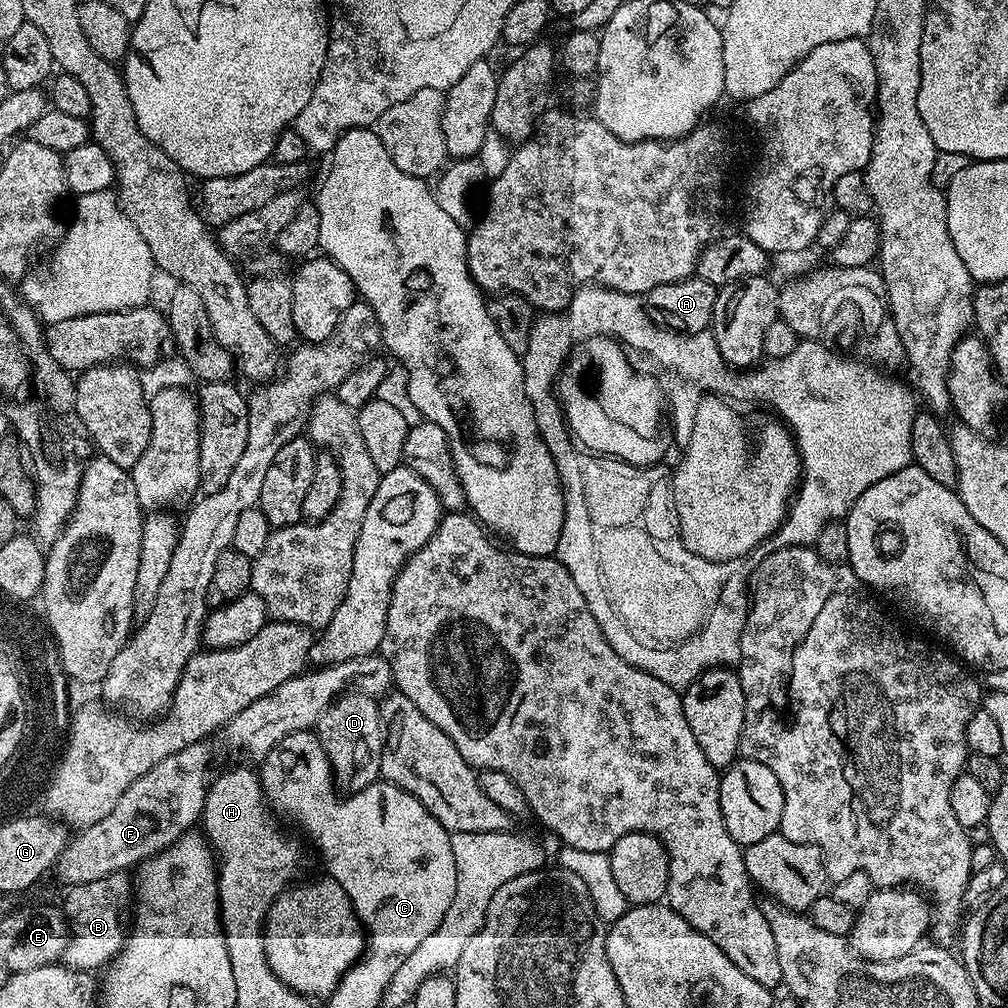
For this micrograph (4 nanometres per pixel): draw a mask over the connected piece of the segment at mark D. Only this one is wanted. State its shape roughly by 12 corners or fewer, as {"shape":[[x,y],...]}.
{"shape":[[337,696],[314,731],[335,787],[381,779],[377,697]]}

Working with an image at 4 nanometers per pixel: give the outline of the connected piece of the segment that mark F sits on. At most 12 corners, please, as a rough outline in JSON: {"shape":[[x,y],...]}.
{"shape":[[208,742],[146,770],[56,860],[64,886],[135,869],[204,815]]}

